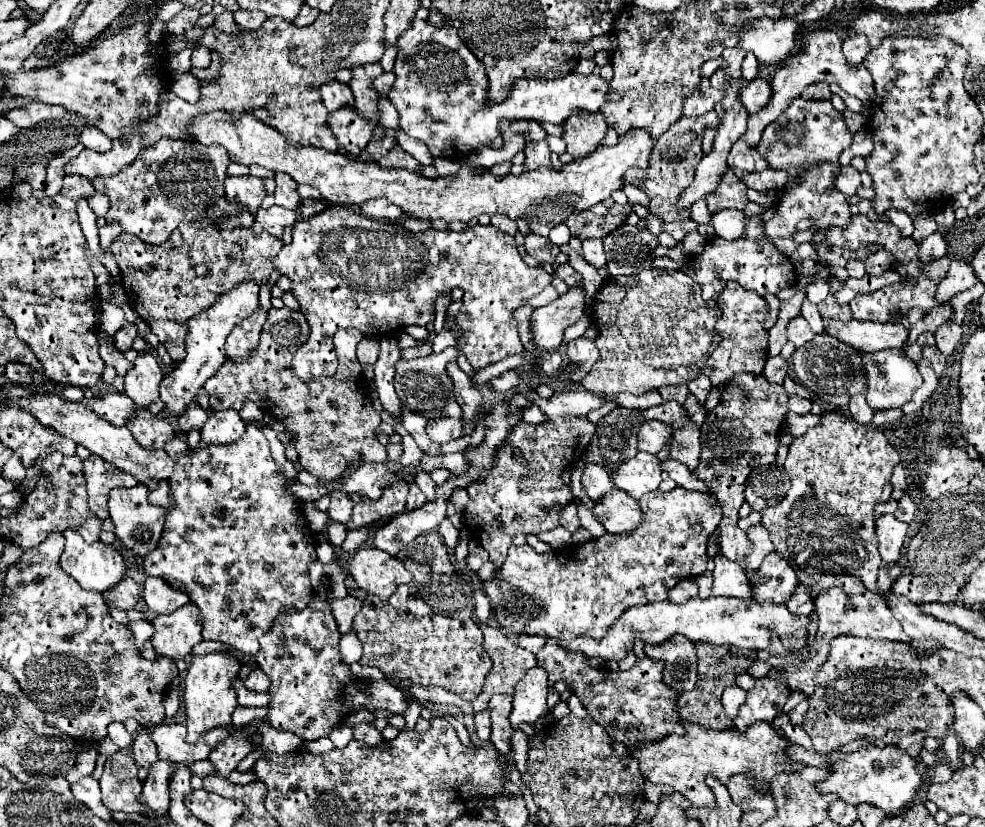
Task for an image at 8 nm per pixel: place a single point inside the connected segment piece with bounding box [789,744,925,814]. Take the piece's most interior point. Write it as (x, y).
(886, 777)

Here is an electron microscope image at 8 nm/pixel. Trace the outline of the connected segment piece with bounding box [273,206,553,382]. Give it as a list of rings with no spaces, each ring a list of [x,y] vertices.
[[[327,206],[323,212],[295,222],[293,240],[289,246],[283,246],[283,250],[273,260],[273,266],[279,268],[283,276],[293,280],[291,290],[311,326],[307,344],[303,344],[301,350],[297,350],[293,356],[293,372],[303,382],[335,374],[337,356],[333,352],[333,334],[339,328],[357,328],[365,336],[375,336],[375,330],[379,334],[387,334],[407,326],[424,327],[434,320],[437,296],[453,288],[463,290],[461,310],[455,318],[459,332],[453,330],[457,348],[465,352],[469,364],[475,370],[481,370],[509,354],[523,352],[513,312],[553,280],[553,276],[543,268],[529,268],[521,260],[513,238],[499,232],[491,224],[475,224],[463,232],[441,232],[433,228],[425,232],[411,232],[397,224],[371,220],[363,214],[357,214],[353,208],[343,206]]]

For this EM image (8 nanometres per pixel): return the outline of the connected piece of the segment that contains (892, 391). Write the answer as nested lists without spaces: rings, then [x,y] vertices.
[[[881,350],[875,354],[861,354],[863,366],[867,372],[867,404],[873,410],[903,408],[913,398],[913,392],[923,384],[923,378],[917,370],[917,364],[911,362],[903,350]]]

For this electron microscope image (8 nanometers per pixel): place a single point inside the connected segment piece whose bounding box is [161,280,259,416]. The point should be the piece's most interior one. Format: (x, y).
(207, 331)

